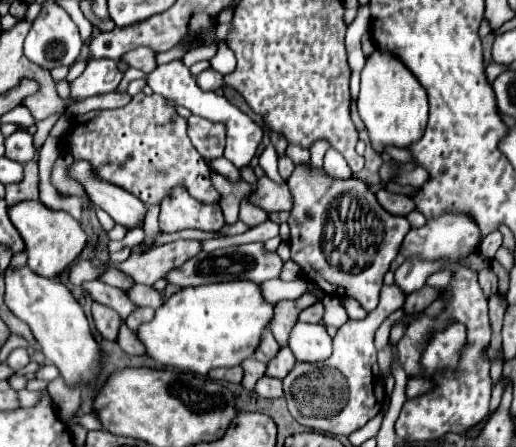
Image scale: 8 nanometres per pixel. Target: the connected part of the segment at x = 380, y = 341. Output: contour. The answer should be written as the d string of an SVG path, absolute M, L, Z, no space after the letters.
M400 308L400 310L393 312L378 328L374 338L374 344L377 351L382 350L387 345L392 326L396 322L400 321L403 316L404 311L402 310L402 308Z

